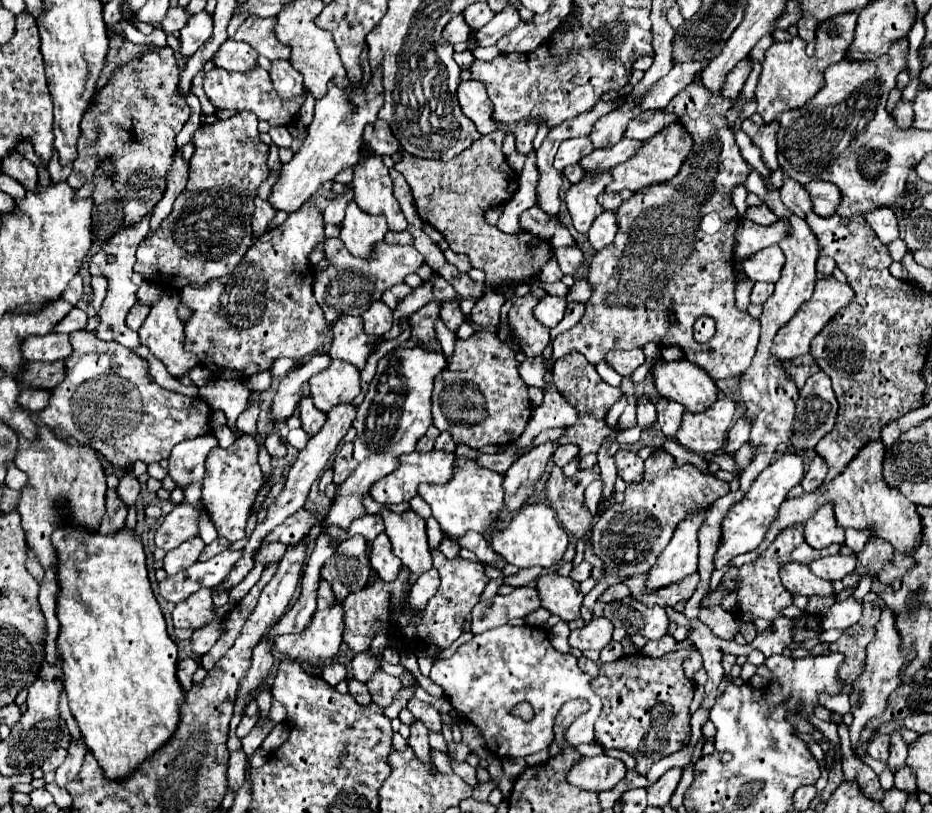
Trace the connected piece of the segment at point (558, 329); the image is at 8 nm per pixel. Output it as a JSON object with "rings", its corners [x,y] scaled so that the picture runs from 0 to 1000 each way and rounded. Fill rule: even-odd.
{"rings":[[[614,371],[609,374],[607,385],[597,400],[597,402],[590,405],[590,416],[594,418],[601,410],[608,407],[616,402],[628,385],[628,374],[623,371]]]}

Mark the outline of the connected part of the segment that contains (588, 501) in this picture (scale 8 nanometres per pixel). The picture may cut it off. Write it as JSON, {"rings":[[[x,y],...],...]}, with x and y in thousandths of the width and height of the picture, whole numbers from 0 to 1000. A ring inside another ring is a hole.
{"rings":[[[636,592],[627,605],[627,619],[633,631],[638,635],[641,632],[641,622],[646,608],[647,594],[645,592]]]}

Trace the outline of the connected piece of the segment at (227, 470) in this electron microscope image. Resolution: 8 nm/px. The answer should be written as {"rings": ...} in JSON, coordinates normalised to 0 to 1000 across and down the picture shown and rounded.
{"rings":[[[262,534],[245,552],[230,550],[220,571],[221,581],[217,592],[217,621],[223,629],[225,641],[230,643],[234,661],[245,663],[247,668],[264,661],[264,638],[268,624],[275,614],[277,601],[283,594],[283,584],[277,572],[277,547],[270,536]]]}

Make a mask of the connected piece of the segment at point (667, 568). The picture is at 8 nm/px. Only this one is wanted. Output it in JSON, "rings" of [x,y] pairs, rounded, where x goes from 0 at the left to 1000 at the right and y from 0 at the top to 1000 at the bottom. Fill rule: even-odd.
{"rings":[[[751,629],[751,633],[745,633],[742,638],[736,638],[734,643],[730,643],[730,648],[725,648],[721,665],[710,678],[704,695],[695,702],[695,712],[693,712],[695,729],[708,722],[715,722],[719,717],[725,717],[747,702],[749,697],[749,651],[755,641],[755,633],[758,629]]]}

